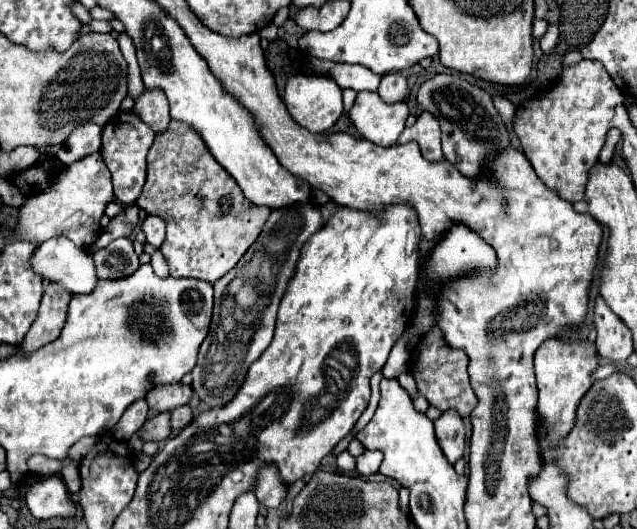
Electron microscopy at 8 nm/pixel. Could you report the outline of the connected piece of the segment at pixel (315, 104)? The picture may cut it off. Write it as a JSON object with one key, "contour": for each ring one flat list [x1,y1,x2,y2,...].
{"contour":[[295,75,295,77,291,77,285,85,283,99,285,99,291,119,297,121,301,127,309,129,311,133,323,133,323,131,331,129,343,113,341,89,327,75]]}

